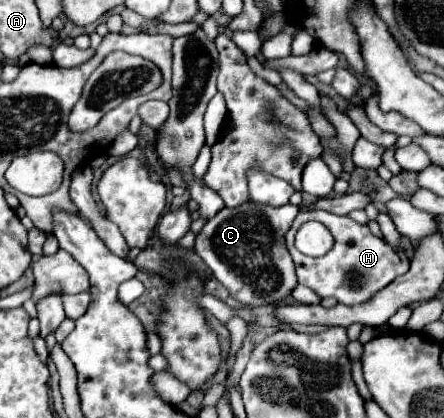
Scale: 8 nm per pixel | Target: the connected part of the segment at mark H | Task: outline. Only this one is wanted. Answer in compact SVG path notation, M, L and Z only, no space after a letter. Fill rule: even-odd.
M301 211L295 217L289 233L285 235L285 241L287 241L287 249L295 263L297 281L301 285L307 285L309 289L313 289L321 299L335 297L343 305L359 305L359 303L371 299L377 291L387 287L395 277L407 273L407 269L409 269L409 259L403 251L399 251L399 249L391 247L387 241L375 237L367 225L359 225L351 217L333 215L329 211ZM311 219L323 223L335 239L333 249L323 257L303 255L295 247L295 231L305 221L311 221ZM287 237L289 237L289 241L287 241Z

